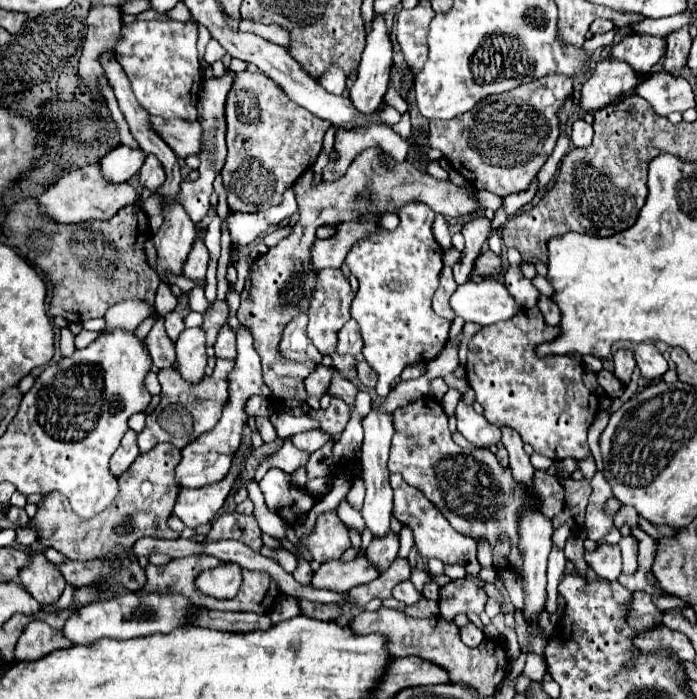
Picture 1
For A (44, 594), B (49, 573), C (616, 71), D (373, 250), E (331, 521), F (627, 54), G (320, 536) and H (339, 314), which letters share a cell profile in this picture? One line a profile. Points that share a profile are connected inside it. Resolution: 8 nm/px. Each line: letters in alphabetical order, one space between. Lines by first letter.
A B
C
D
E G
F
H

